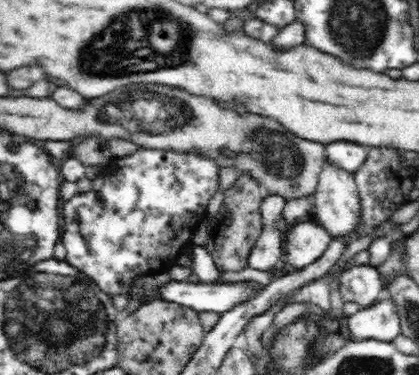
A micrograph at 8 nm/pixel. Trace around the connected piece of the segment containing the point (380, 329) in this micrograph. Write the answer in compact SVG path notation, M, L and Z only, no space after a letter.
M389 297L381 299L369 309L360 309L357 313L349 316L347 333L353 341L376 341L392 342L399 337L400 321L396 317L397 310Z

